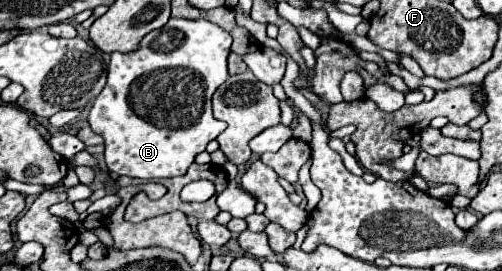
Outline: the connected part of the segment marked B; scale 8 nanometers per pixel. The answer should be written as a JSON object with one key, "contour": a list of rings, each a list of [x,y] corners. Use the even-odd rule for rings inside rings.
{"contour":[[[169,19],[163,29],[151,31],[137,51],[111,53],[107,83],[89,113],[91,129],[105,139],[105,163],[109,171],[139,179],[179,177],[187,173],[189,165],[205,151],[207,143],[217,139],[225,129],[225,123],[217,121],[211,113],[211,97],[229,77],[227,57],[231,53],[231,43],[231,35],[211,21]]]}

